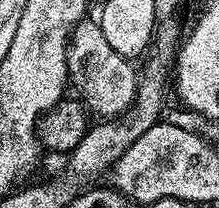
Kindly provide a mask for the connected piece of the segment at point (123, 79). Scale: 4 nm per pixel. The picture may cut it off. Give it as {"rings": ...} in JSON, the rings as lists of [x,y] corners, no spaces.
{"rings":[[[85,18],[76,24],[71,32],[71,39],[67,42],[67,78],[73,92],[75,88],[74,95],[82,100],[94,115],[96,112],[99,118],[119,118],[130,110],[132,102],[135,101],[135,92],[139,88],[137,68],[131,64],[134,63],[128,57],[117,54],[117,50],[109,46],[98,19]]]}

